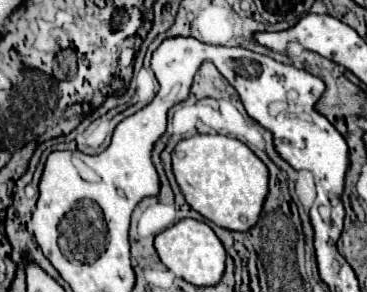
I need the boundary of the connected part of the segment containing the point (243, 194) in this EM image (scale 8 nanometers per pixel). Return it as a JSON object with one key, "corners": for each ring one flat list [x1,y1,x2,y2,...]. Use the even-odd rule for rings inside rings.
{"corners":[[221,134,185,138,175,148,173,172,187,204,209,222,233,232,247,232,257,224,269,194,269,170,241,140]]}

